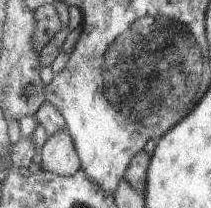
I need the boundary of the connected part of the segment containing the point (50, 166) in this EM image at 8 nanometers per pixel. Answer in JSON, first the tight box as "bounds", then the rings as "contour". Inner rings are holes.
{"bounds":[40,128,81,176],"contour":[[[67,128],[50,136],[40,152],[43,160],[41,168],[45,172],[57,174],[57,176],[73,176],[81,169]]]}

